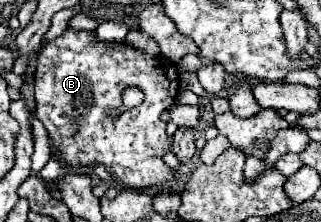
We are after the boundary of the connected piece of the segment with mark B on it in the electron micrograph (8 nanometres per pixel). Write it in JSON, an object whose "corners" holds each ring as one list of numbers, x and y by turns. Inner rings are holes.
{"corners":[[67,28,55,40,43,44,37,56,35,70,35,116,43,122,49,132,49,138,59,152,61,160,69,164,73,172,89,172,93,164,105,164,111,172,113,182,119,188,149,188,159,184,171,184,175,174,163,162,163,154,169,152,169,136,165,132,165,122,161,120,161,112,167,110,179,92,179,72,171,60,165,56,149,56,125,42,103,42,95,32],[127,86,135,86,143,90,145,100,141,106,123,112,117,120,109,118,105,110,119,108,123,104,121,94]]}

